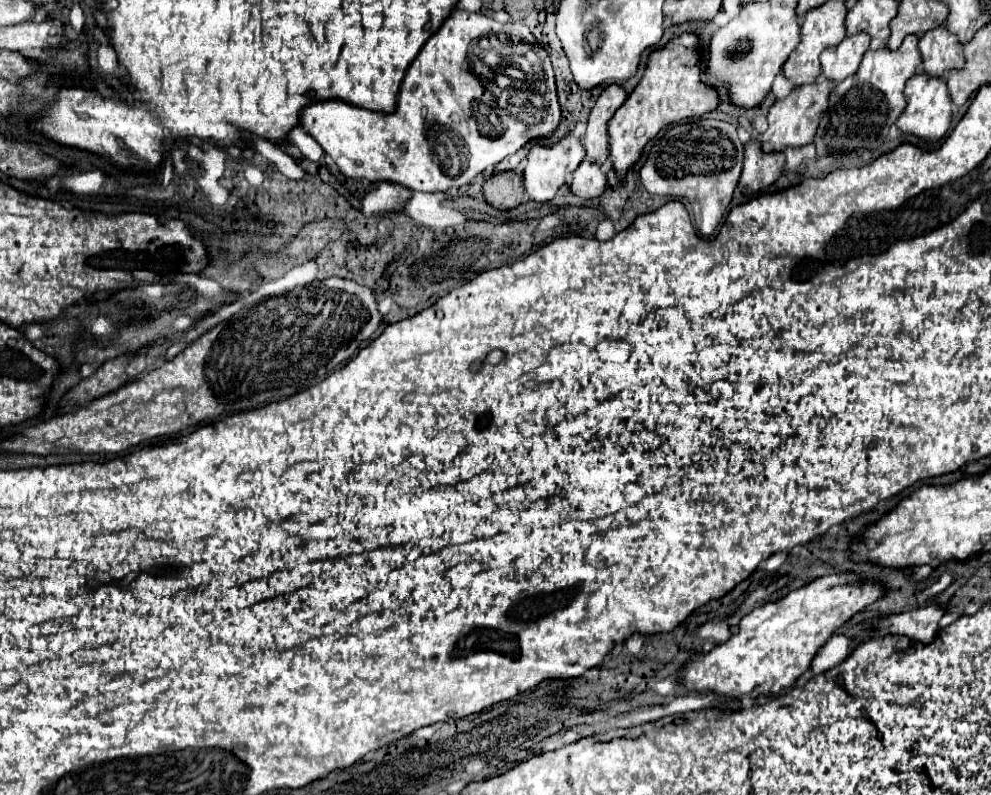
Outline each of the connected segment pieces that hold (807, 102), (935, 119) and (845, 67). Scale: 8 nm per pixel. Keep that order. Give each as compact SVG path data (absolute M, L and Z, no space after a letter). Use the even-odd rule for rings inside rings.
M823 81L823 83L813 83L807 87L799 87L793 89L785 99L777 101L767 115L769 127L767 131L759 137L761 149L763 153L773 153L773 151L785 151L789 147L803 147L809 145L811 139L815 137L819 119L823 117L823 111L827 109L827 93L829 93L829 83L831 81Z
M917 73L905 85L907 107L897 119L897 129L905 135L915 135L917 139L937 143L945 137L951 127L951 99L947 95L947 85L943 79L927 79L927 75Z
M851 35L845 37L837 47L827 49L819 61L821 71L833 83L841 83L849 75L853 75L863 59L863 53L869 49L869 35Z

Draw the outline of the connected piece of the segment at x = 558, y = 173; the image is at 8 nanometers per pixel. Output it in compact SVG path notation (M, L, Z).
M567 135L563 141L559 141L553 147L533 145L527 155L527 167L523 171L523 187L525 187L525 195L529 197L529 201L535 201L535 203L551 201L555 193L559 191L559 187L567 181L569 173L573 173L579 167L583 157L585 157L583 145L575 135Z

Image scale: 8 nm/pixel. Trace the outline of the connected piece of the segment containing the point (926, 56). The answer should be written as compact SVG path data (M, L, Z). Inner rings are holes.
M945 25L927 31L919 39L919 51L923 59L923 73L931 77L943 77L945 71L963 67L963 45Z

